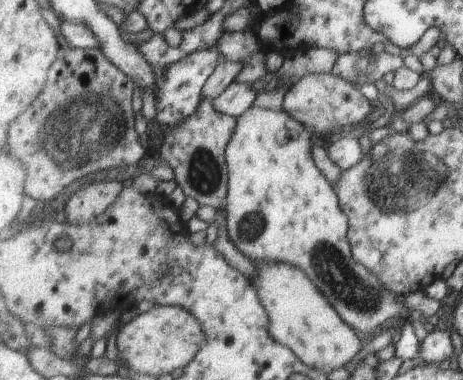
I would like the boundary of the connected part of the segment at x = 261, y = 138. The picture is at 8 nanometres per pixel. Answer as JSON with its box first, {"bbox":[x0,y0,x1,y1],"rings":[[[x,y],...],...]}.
{"bbox":[227,108,406,339],"rings":[[[251,108],[237,119],[237,130],[227,146],[229,192],[227,194],[228,237],[248,260],[261,264],[291,264],[303,270],[308,278],[327,296],[338,314],[365,339],[375,335],[393,316],[401,314],[406,304],[399,302],[379,276],[367,270],[365,264],[355,262],[348,238],[350,220],[340,204],[338,192],[327,176],[318,168],[311,154],[311,131],[291,117],[285,110]]]}

